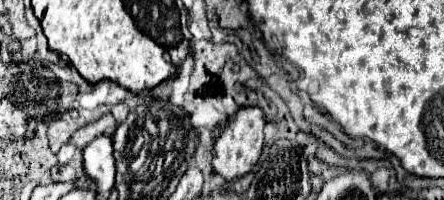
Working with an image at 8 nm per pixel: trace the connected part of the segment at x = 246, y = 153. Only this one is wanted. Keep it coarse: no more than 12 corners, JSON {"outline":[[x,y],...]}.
{"outline":[[245,107],[215,139],[213,171],[233,181],[263,151],[265,115]]}

